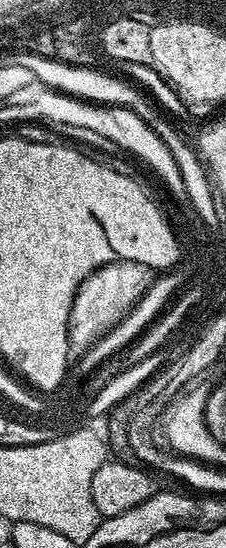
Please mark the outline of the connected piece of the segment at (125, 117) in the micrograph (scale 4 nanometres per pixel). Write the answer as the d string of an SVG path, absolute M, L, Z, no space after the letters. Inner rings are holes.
M48 89L40 98L24 104L20 108L25 119L46 119L50 125L62 123L63 125L78 126L82 129L91 129L100 133L110 141L115 141L122 152L130 151L137 159L142 159L159 178L165 182L165 187L179 201L187 199L182 174L175 165L175 159L168 151L167 145L160 140L156 133L147 124L125 107L102 106L100 103L86 102L69 94L62 94L58 90Z

